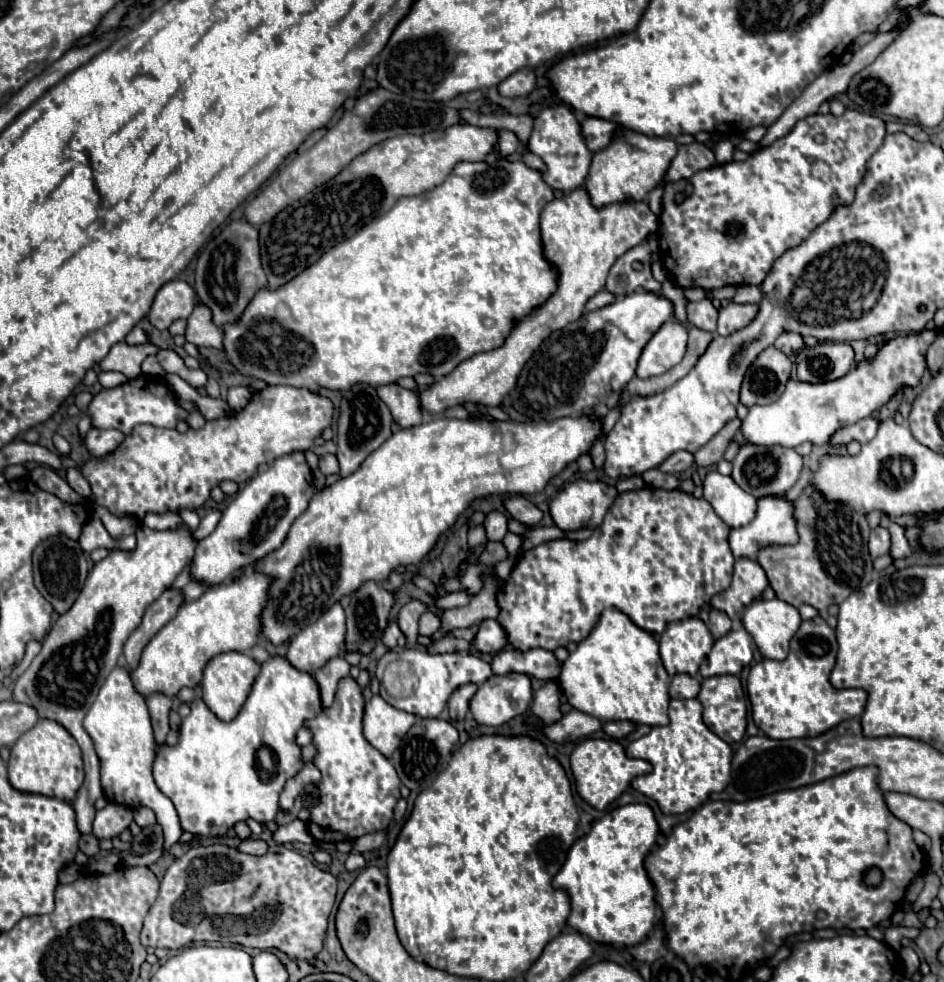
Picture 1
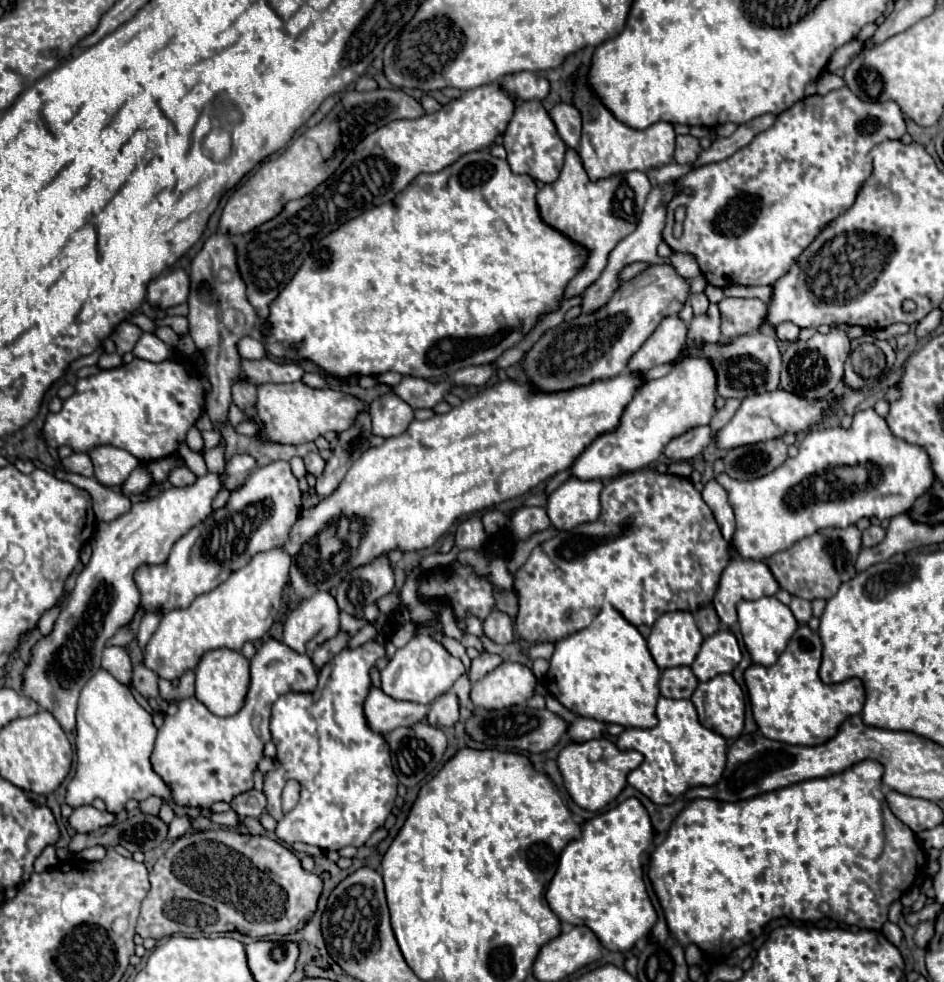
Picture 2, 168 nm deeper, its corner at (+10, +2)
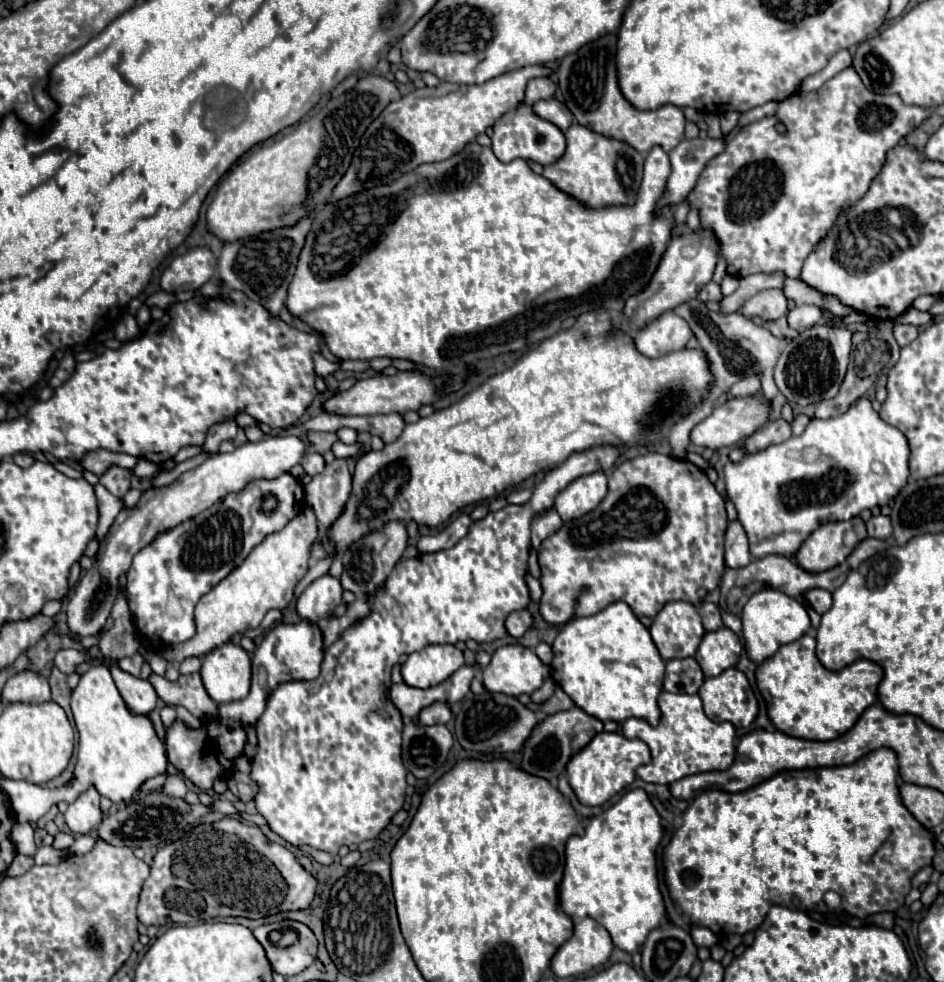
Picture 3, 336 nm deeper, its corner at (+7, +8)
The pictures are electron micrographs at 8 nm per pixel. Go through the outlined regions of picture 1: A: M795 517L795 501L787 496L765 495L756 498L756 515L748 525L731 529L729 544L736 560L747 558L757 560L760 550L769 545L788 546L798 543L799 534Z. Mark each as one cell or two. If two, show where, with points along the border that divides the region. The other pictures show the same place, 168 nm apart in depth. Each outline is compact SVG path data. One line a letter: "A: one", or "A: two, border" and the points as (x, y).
A: one

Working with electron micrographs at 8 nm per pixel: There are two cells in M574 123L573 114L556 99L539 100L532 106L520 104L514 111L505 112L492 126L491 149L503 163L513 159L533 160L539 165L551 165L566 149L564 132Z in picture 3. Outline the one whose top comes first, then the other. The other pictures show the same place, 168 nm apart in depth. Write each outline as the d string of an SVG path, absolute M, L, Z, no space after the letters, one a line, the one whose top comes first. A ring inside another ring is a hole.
M554 98L536 101L532 108L535 115L545 119L545 121L554 123L561 131L567 131L569 126L574 123L573 114L568 107Z
M520 104L514 111L505 112L492 126L491 149L503 163L513 159L533 160L539 165L551 165L561 158L566 149L564 131L554 123L541 119L533 112L532 106Z

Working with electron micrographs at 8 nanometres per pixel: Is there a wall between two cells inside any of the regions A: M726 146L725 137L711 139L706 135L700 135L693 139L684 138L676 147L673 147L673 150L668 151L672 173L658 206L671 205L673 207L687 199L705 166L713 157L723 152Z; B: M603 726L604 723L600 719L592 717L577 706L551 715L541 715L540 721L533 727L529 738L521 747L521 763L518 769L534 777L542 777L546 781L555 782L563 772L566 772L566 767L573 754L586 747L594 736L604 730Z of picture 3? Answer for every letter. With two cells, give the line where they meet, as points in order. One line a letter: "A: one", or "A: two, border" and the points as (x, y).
A: one
B: one

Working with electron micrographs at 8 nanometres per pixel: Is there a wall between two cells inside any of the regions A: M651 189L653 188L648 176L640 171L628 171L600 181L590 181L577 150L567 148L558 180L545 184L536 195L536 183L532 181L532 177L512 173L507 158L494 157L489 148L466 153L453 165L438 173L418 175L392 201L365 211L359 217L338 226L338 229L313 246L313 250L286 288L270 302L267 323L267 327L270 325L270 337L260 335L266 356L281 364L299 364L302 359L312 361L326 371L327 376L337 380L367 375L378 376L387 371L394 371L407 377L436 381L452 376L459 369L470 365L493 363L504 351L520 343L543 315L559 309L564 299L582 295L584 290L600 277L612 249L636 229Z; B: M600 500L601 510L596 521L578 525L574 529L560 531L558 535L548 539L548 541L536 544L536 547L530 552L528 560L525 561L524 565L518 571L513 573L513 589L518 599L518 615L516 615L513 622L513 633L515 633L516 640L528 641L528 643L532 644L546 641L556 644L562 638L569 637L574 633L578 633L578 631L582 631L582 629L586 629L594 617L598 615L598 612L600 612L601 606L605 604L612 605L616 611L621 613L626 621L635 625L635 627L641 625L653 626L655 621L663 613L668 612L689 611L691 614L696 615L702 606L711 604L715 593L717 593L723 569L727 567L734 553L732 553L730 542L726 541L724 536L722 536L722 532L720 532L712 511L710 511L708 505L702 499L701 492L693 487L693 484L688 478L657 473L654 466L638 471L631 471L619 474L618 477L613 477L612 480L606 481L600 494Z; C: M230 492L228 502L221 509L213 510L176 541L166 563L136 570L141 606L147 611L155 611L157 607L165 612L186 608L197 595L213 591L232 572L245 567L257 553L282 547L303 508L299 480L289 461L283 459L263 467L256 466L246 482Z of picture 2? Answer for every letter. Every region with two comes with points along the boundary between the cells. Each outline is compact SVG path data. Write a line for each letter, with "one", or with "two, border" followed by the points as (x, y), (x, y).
A: two, border (536, 195), (534, 200), (539, 217), (586, 251), (585, 262), (563, 289), (563, 299)
B: one
C: one

